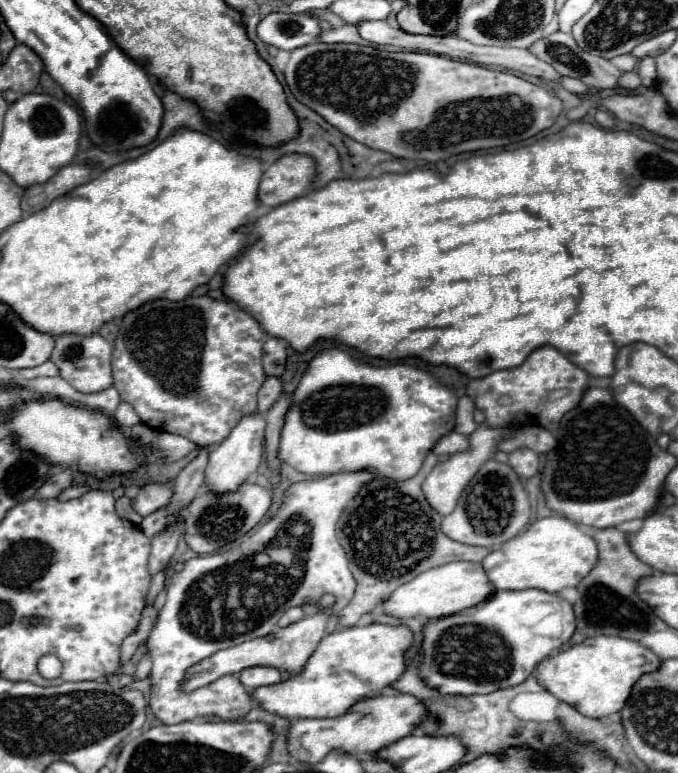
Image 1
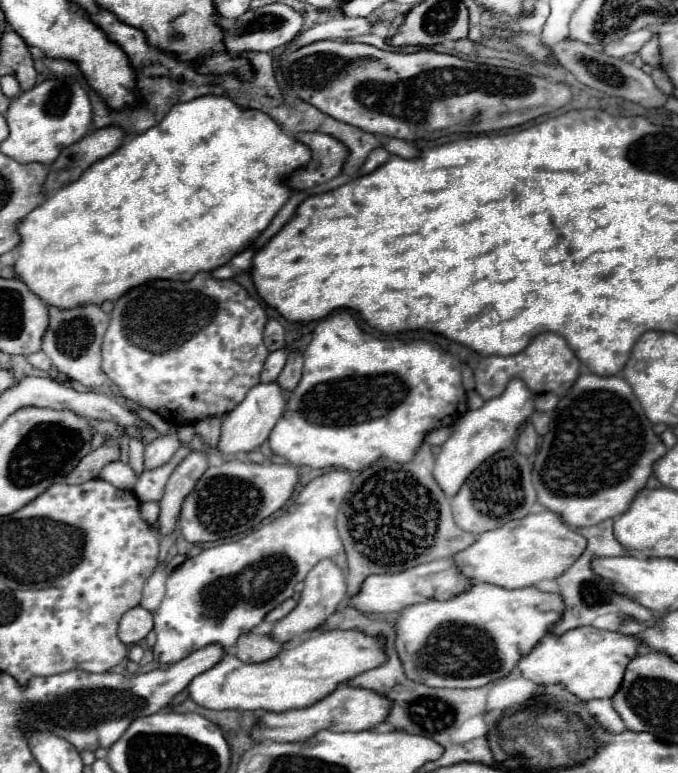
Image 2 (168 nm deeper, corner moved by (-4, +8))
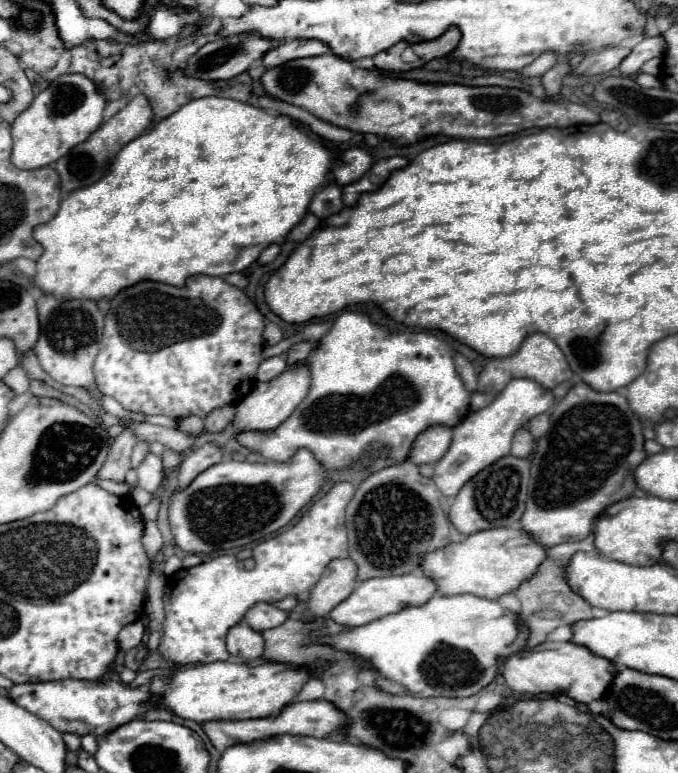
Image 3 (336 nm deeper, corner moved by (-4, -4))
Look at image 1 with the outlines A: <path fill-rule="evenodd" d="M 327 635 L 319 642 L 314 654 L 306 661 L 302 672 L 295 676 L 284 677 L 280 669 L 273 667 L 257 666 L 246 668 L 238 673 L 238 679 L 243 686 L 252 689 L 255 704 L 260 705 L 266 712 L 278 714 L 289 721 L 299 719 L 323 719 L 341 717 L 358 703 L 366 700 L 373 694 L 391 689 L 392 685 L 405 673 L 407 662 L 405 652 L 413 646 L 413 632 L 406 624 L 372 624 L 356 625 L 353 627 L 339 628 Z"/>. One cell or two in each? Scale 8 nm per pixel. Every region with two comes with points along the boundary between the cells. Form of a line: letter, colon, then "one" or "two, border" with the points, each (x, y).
A: two, border (283, 676), (277, 683), (261, 685), (252, 690)

